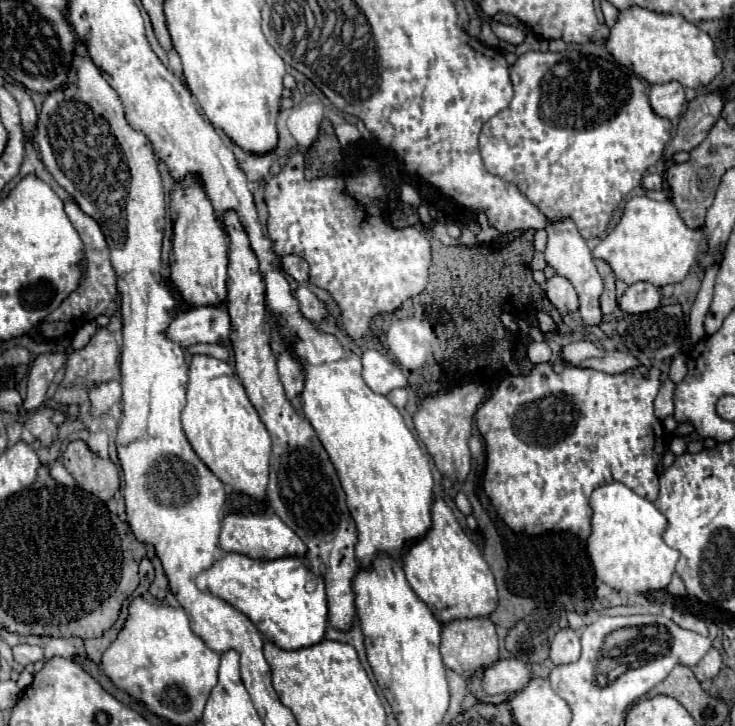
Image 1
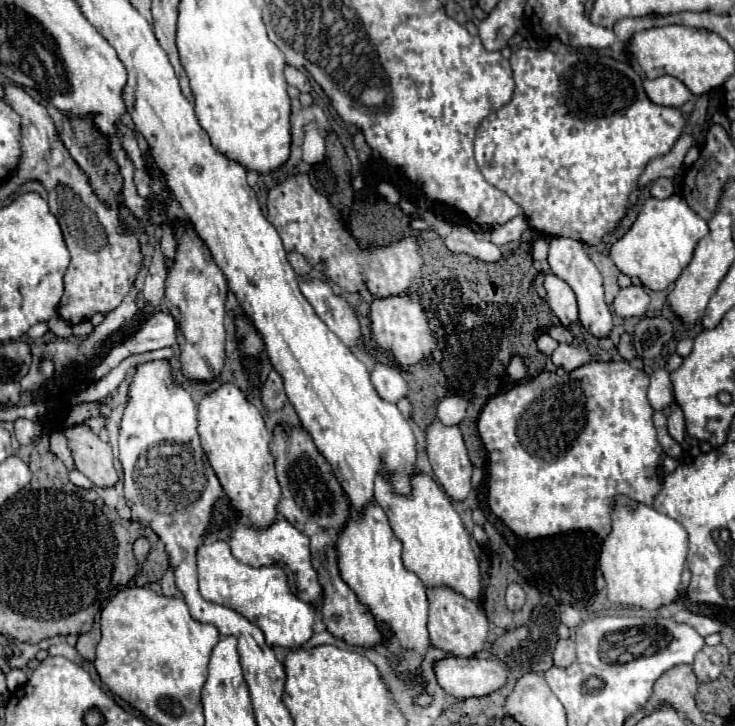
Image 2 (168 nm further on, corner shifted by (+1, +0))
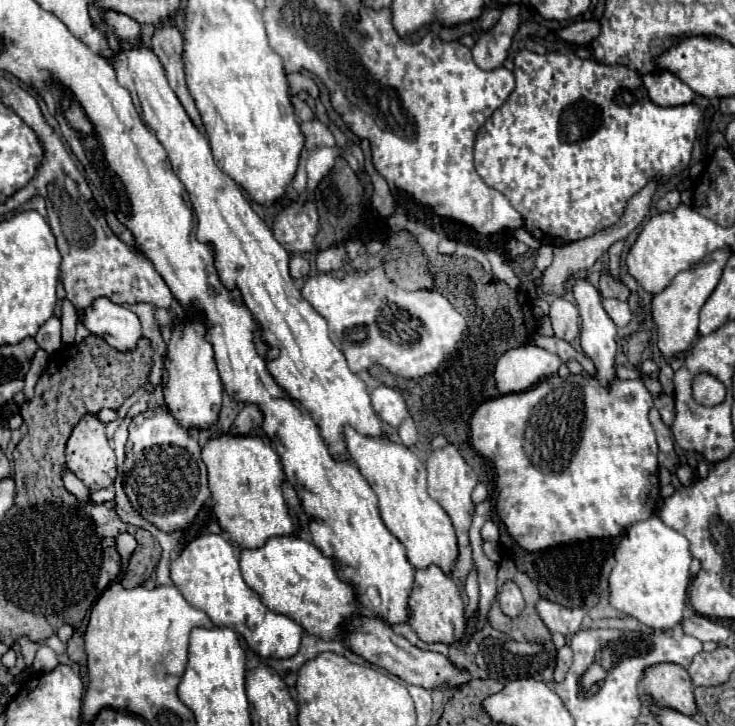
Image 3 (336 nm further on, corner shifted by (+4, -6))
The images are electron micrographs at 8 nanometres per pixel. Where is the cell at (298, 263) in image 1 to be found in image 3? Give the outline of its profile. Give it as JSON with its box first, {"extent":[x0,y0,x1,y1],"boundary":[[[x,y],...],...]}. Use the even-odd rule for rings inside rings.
{"extent":[290,255,310,279],"boundary":[[[294,255],[290,259],[290,275],[294,279],[300,279],[300,277],[306,277],[310,273],[310,261],[302,255]]]}

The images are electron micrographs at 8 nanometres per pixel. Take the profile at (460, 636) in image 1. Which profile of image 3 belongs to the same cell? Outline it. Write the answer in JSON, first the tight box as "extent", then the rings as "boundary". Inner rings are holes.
{"extent":[408,565,466,643],"boundary":[[[428,565],[426,569],[416,569],[414,571],[414,585],[408,597],[408,607],[410,607],[410,627],[414,633],[426,641],[426,643],[452,643],[464,637],[466,631],[466,619],[464,619],[464,603],[462,603],[462,593],[458,585],[454,583],[452,575],[444,573],[436,565]]]}

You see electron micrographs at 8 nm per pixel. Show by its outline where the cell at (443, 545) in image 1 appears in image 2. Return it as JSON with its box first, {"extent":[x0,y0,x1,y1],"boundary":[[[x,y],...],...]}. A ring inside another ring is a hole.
{"extent":[375,473,481,601],"boundary":[[[415,473],[413,495],[399,497],[391,491],[387,479],[375,481],[375,503],[383,507],[389,517],[395,537],[403,543],[403,565],[413,571],[427,589],[449,587],[471,601],[481,599],[481,569],[471,549],[469,533],[465,531],[461,517],[451,505],[445,491],[431,479],[431,475]]]}

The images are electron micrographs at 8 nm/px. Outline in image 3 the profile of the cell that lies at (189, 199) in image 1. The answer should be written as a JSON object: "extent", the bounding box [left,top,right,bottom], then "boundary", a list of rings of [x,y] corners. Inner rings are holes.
{"extent":[162,319,222,429],"boundary":[[[188,319],[186,323],[176,323],[172,339],[168,343],[168,355],[164,361],[164,371],[168,377],[162,377],[164,401],[172,417],[186,429],[210,429],[218,421],[222,407],[222,381],[214,361],[212,345],[204,339],[204,323],[200,319]]]}

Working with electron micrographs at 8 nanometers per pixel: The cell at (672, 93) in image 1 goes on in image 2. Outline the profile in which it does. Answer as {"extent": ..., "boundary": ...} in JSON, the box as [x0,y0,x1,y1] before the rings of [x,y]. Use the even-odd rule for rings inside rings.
{"extent":[645,75,691,107],"boundary":[[[663,75],[659,79],[645,79],[645,93],[655,105],[663,107],[681,107],[685,101],[691,99],[691,91],[675,77]]]}

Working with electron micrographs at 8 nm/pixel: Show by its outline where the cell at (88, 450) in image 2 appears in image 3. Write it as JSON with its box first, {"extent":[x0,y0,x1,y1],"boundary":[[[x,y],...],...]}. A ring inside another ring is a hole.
{"extent":[66,413,116,491],"boundary":[[[86,413],[80,423],[74,427],[68,443],[66,443],[66,459],[68,469],[90,489],[98,491],[110,487],[116,477],[116,455],[106,437],[106,425],[98,419],[96,413]]]}

